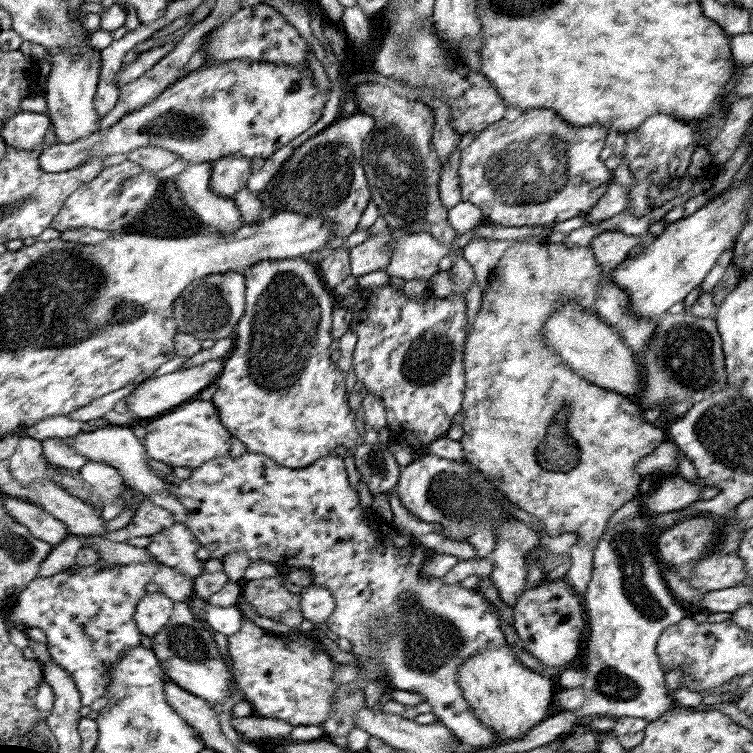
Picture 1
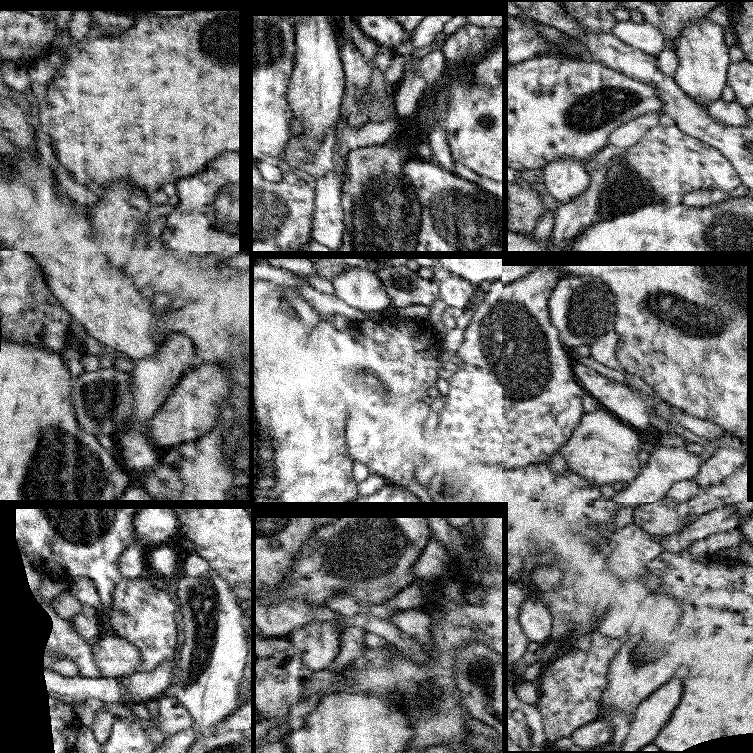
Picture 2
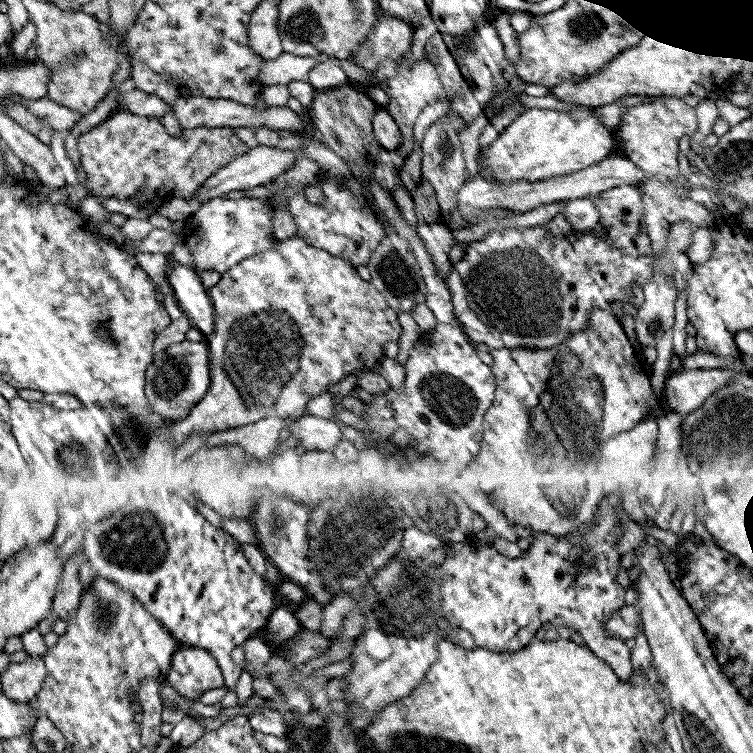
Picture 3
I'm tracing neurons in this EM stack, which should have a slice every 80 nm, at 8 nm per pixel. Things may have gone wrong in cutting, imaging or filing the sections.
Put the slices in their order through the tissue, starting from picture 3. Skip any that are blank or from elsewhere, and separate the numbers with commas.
3, 2, 1

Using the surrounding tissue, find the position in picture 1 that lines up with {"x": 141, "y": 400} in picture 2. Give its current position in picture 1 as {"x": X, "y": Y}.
{"x": 658, "y": 354}

